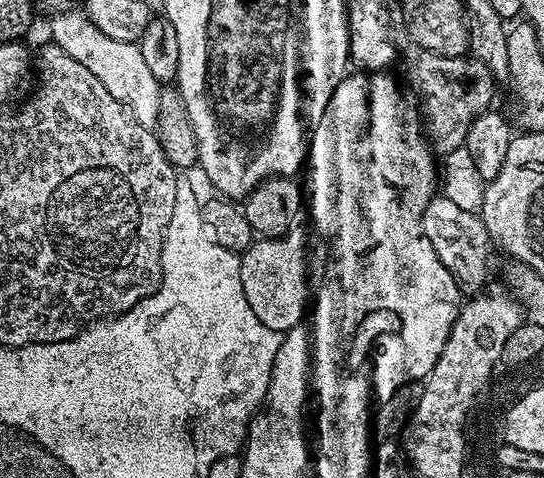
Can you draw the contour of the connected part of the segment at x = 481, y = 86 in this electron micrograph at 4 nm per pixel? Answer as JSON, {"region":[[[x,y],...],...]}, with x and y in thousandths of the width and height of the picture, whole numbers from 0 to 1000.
{"region":[[[787,109],[781,121],[785,128],[763,136],[763,186],[778,201],[774,236],[781,247],[781,276],[787,289],[807,287],[807,303],[822,295],[825,322],[853,310],[864,262],[904,226],[914,165],[871,115],[818,123],[807,111]]]}

